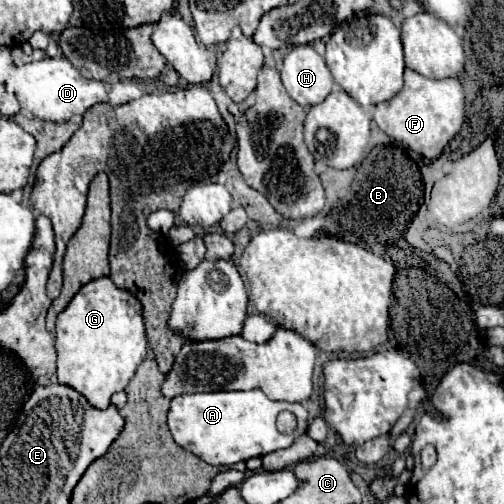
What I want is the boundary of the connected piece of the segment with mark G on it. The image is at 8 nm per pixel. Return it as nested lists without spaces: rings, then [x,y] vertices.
[[[98,278],[72,298],[56,320],[56,378],[58,384],[80,392],[94,408],[110,406],[114,392],[120,392],[132,380],[136,368],[148,352],[140,302],[112,284],[110,278]]]

